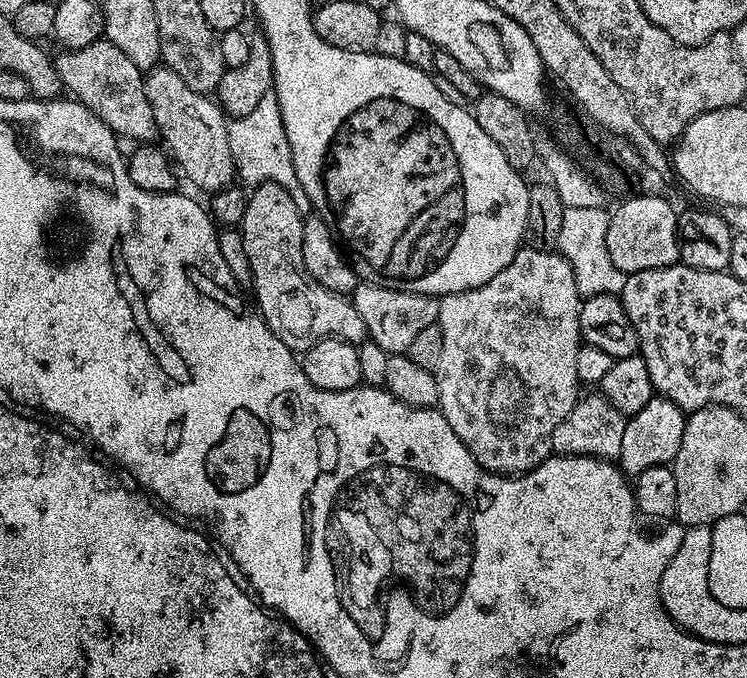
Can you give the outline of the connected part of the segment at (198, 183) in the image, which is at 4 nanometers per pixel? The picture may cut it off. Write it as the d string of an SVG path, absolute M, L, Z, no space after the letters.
M157 66L147 73L144 81L146 98L150 98L150 110L154 110L154 122L163 147L170 153L177 169L192 179L196 188L201 188L207 194L215 194L229 187L236 176L236 167L230 154L230 138L228 137L228 120L225 111L211 95L195 92L174 74L174 70Z

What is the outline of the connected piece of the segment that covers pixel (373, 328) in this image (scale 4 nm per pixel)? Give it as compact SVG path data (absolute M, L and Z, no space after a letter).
M360 282L351 292L350 299L362 322L366 322L368 339L390 354L407 353L415 336L421 330L426 330L426 326L437 323L440 318L440 301L437 297L414 294L410 290L390 290L386 286Z

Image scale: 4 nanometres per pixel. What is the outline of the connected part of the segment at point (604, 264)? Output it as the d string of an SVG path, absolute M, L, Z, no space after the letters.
M576 206L564 209L556 248L560 255L570 262L575 285L578 286L581 297L587 298L602 293L617 295L625 285L627 273L618 270L607 253L606 233L609 218L609 211L603 207Z

